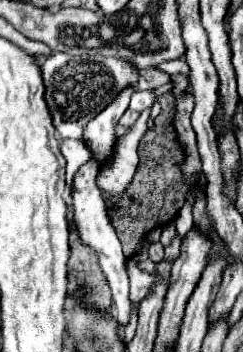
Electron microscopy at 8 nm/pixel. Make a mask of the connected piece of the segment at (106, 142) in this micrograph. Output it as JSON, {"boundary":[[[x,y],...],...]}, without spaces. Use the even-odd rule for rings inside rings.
{"boundary":[[[126,87],[126,91],[122,91],[122,95],[118,95],[118,99],[114,99],[114,103],[110,103],[100,115],[96,115],[84,131],[84,143],[88,145],[88,149],[94,155],[98,155],[102,159],[102,165],[106,165],[112,159],[114,127],[116,127],[118,119],[124,115],[124,111],[128,109],[130,95],[134,91],[136,91],[136,87]]]}

